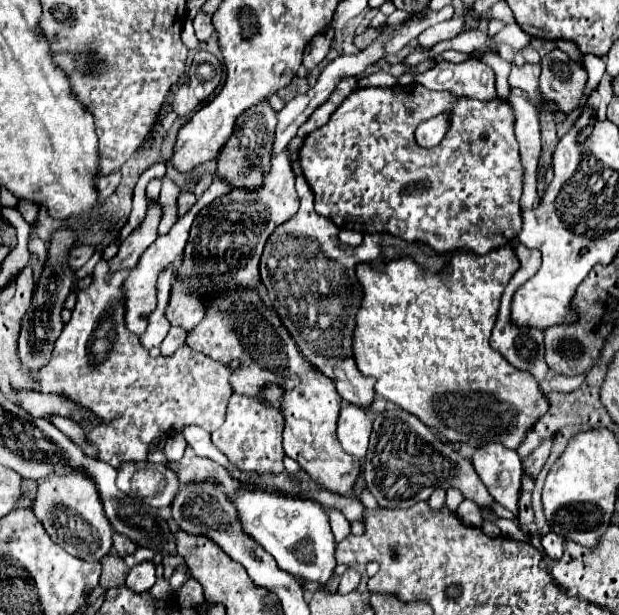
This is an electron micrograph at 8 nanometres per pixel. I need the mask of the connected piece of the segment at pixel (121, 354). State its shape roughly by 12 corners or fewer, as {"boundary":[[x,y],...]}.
{"boundary":[[104,260],[38,370],[98,460],[146,462],[218,430],[230,370],[188,346],[152,356],[124,328]]}

